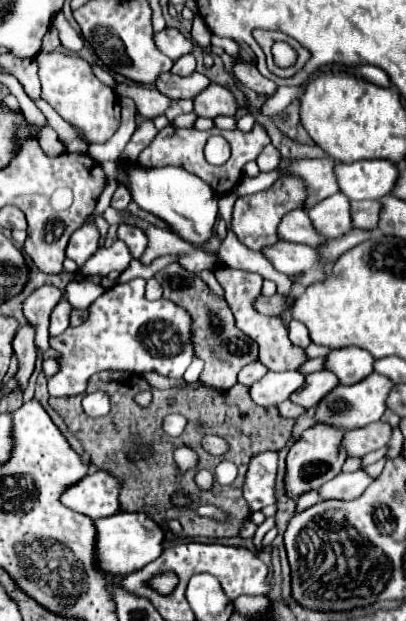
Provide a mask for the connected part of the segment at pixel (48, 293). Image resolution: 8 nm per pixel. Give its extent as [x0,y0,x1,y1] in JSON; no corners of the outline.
[24,284,64,352]

